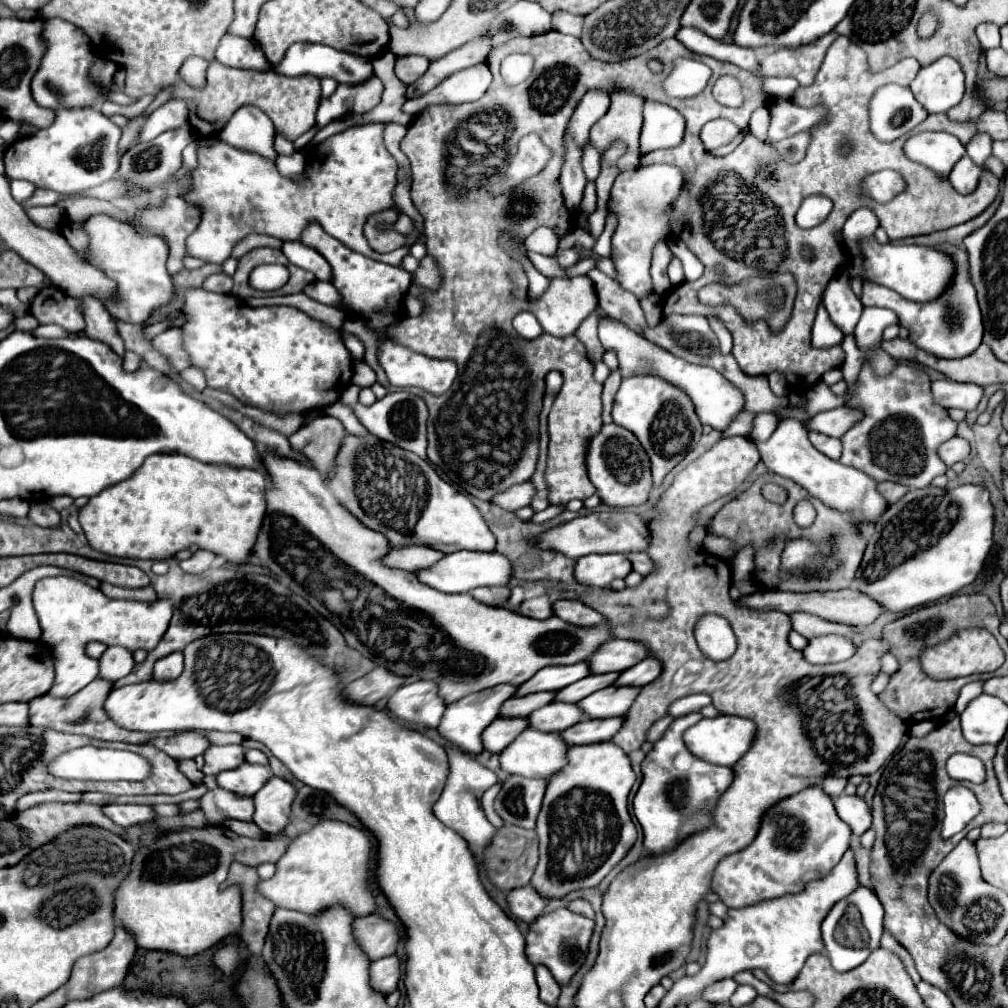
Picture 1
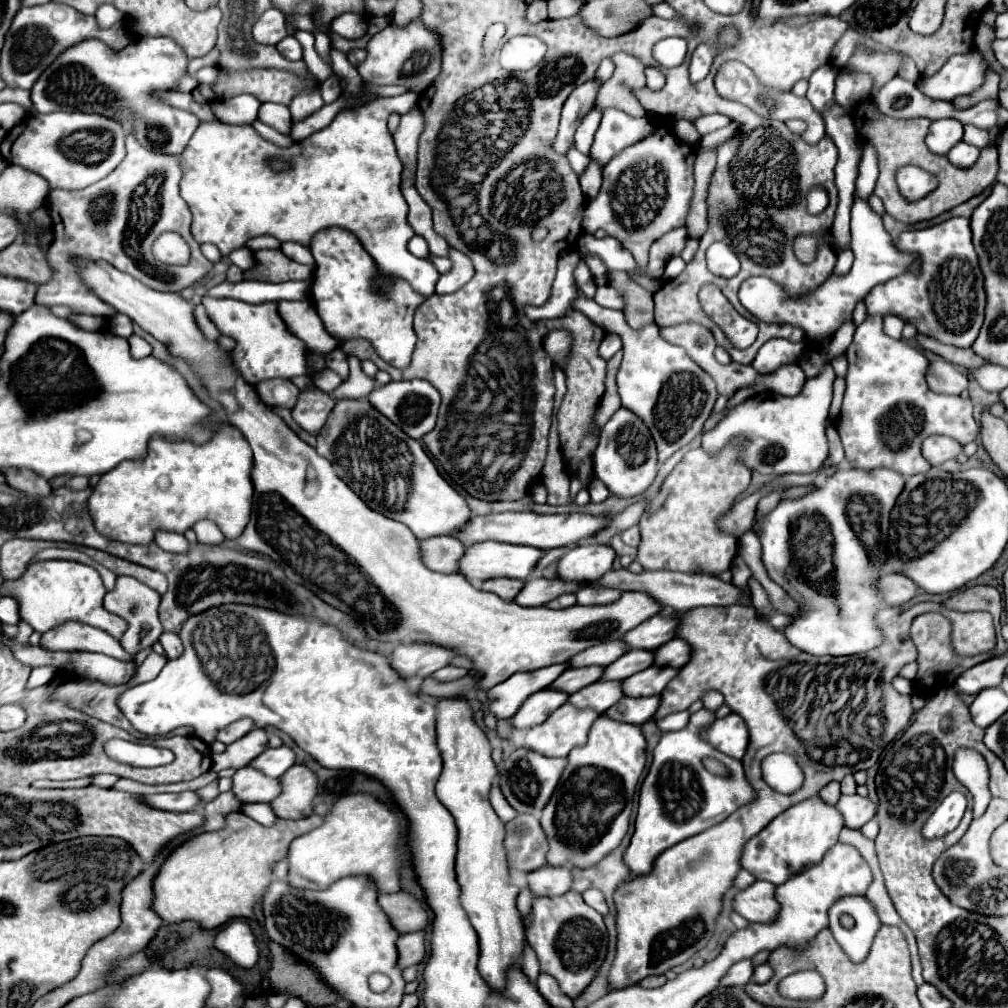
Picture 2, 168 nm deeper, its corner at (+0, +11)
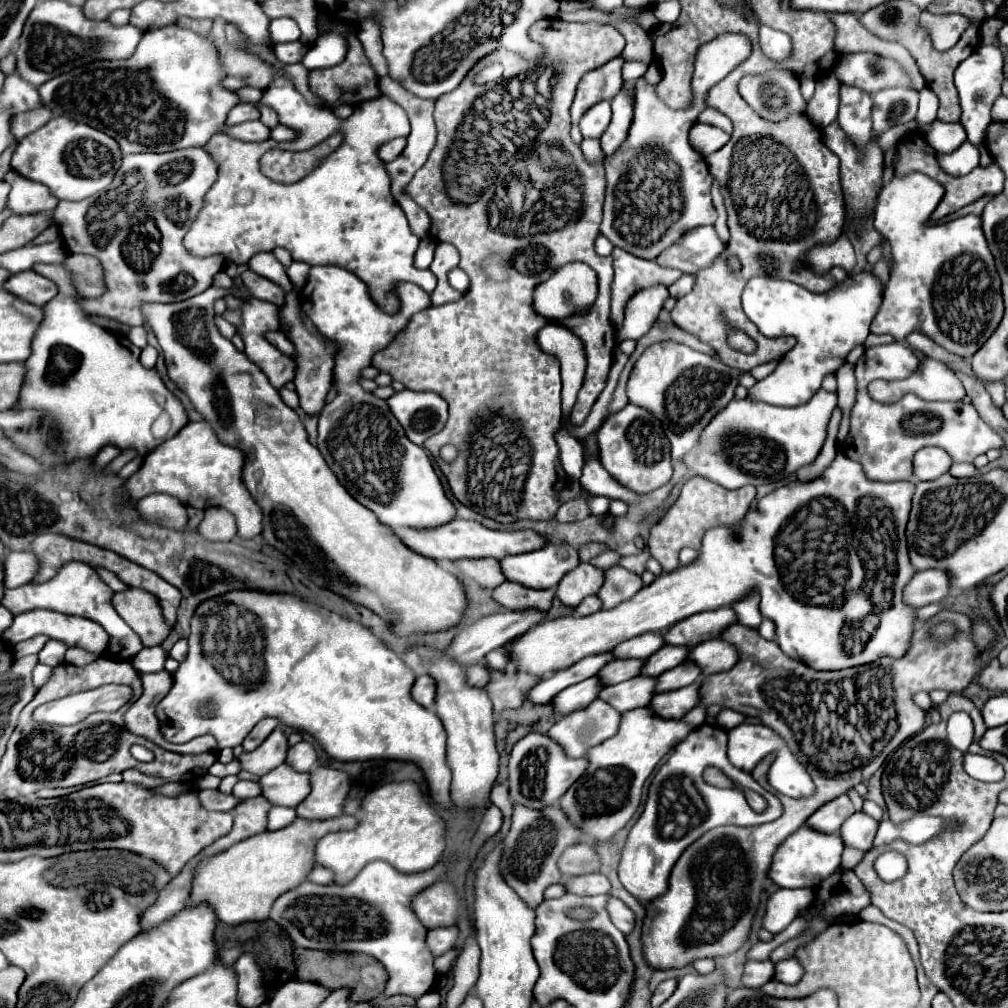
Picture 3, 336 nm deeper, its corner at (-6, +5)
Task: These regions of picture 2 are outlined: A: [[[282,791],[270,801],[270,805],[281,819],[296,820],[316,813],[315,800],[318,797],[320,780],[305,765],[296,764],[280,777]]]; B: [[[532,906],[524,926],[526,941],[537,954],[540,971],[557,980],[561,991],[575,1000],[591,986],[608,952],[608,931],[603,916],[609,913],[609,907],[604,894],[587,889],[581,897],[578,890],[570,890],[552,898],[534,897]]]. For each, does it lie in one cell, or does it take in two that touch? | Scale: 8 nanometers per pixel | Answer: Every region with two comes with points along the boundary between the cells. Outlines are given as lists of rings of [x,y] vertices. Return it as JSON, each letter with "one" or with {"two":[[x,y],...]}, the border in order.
{"A":"one","B":{"two":[[583,897],[592,907],[602,916]]}}

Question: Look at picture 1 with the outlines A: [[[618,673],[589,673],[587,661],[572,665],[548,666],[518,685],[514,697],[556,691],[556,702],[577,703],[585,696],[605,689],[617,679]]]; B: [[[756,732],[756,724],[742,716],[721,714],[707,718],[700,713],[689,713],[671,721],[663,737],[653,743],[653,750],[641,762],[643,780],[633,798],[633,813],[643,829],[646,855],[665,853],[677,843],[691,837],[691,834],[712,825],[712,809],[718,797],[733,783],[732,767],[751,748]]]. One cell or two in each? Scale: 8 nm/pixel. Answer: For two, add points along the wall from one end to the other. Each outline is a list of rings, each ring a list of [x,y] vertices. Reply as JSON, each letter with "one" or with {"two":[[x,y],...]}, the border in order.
{"A":{"two":[[589,675],[564,685],[556,691]]},"B":{"two":[[703,717],[683,733],[686,747],[706,761],[731,767]]}}

